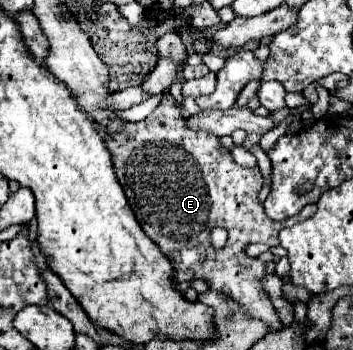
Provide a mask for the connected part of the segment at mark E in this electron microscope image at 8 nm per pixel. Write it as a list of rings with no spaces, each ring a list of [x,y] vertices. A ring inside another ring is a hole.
[[[166,94],[146,120],[126,124],[118,134],[106,134],[104,142],[112,154],[114,172],[136,220],[172,260],[176,282],[204,278],[210,288],[222,290],[254,318],[268,322],[270,332],[282,328],[276,310],[260,284],[268,274],[268,266],[266,262],[246,256],[244,250],[254,243],[277,246],[280,230],[308,220],[316,212],[316,204],[308,204],[298,216],[284,222],[270,220],[258,200],[260,170],[238,166],[220,144],[218,136],[188,128],[172,94]],[[214,226],[228,232],[222,250],[216,250],[210,242],[210,230]]]

